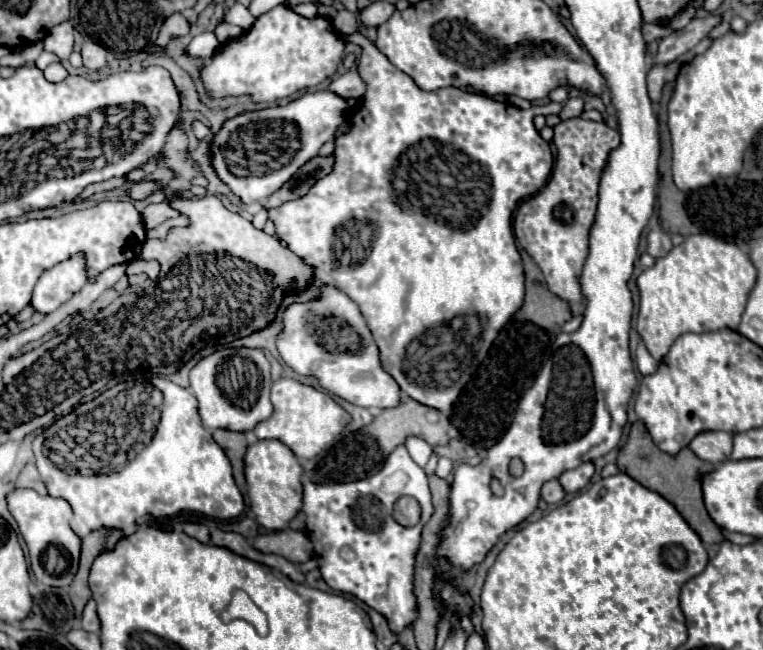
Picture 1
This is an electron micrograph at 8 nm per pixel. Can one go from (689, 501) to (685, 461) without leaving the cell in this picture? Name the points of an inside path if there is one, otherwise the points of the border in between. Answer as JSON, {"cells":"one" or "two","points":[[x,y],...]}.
{"cells":"one","points":[[685,481]]}

